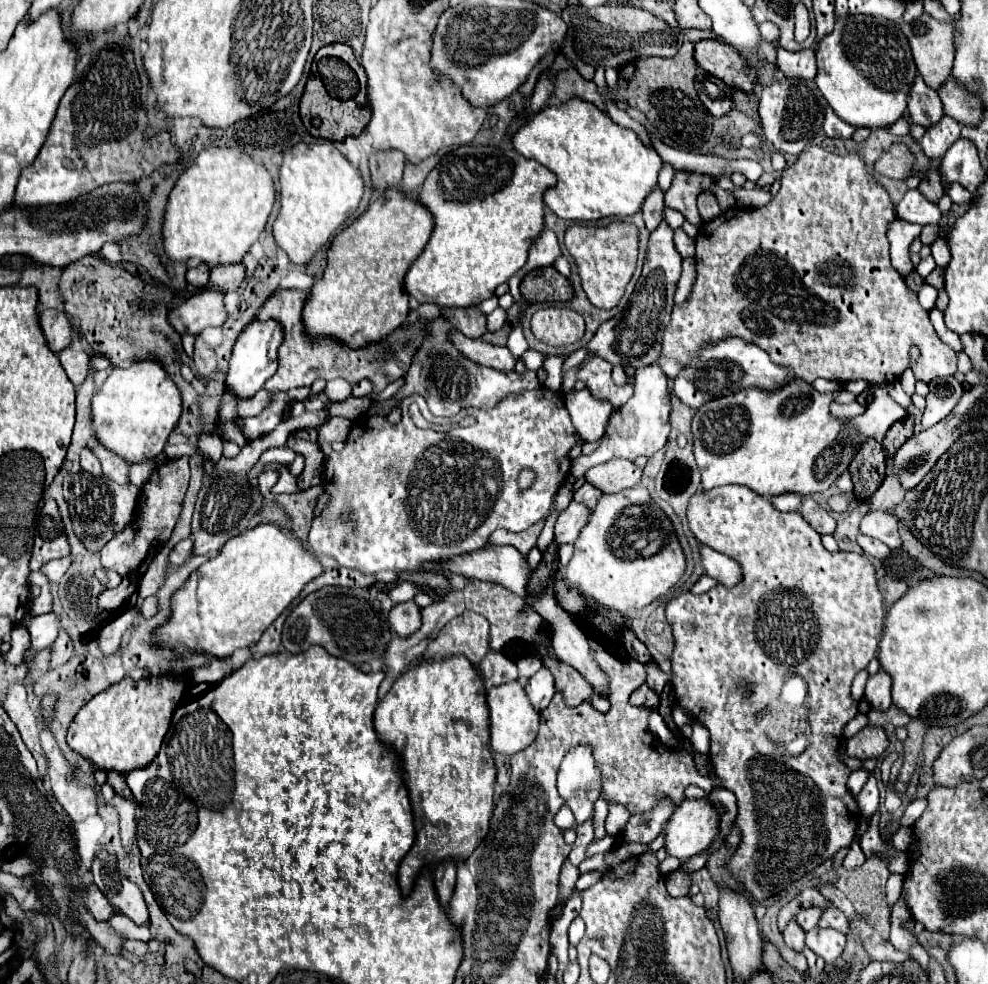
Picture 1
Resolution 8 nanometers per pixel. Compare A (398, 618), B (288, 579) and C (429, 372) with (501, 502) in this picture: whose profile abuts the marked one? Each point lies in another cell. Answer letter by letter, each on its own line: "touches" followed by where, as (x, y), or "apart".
A: apart
B: touches (311, 551)
C: touches (506, 396)

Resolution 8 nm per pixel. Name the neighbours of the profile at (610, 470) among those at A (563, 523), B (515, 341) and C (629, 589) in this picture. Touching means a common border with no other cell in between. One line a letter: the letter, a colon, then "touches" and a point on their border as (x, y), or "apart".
A: apart
B: apart
C: touches (621, 489)

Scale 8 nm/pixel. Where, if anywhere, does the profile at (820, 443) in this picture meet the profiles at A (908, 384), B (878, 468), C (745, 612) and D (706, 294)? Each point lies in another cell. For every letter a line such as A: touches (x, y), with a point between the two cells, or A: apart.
A: apart
B: touches (854, 456)
C: touches (738, 484)
D: touches (802, 380)

